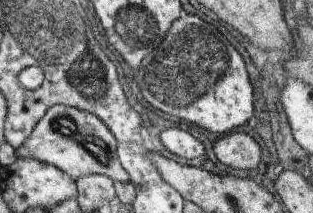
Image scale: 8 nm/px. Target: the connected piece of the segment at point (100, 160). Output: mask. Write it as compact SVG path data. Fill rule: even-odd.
M58 104L42 116L32 134L16 150L16 158L36 159L54 165L75 181L82 176L104 174L113 181L130 182L130 175L122 167L117 154L117 139L108 126L93 113L64 104Z

